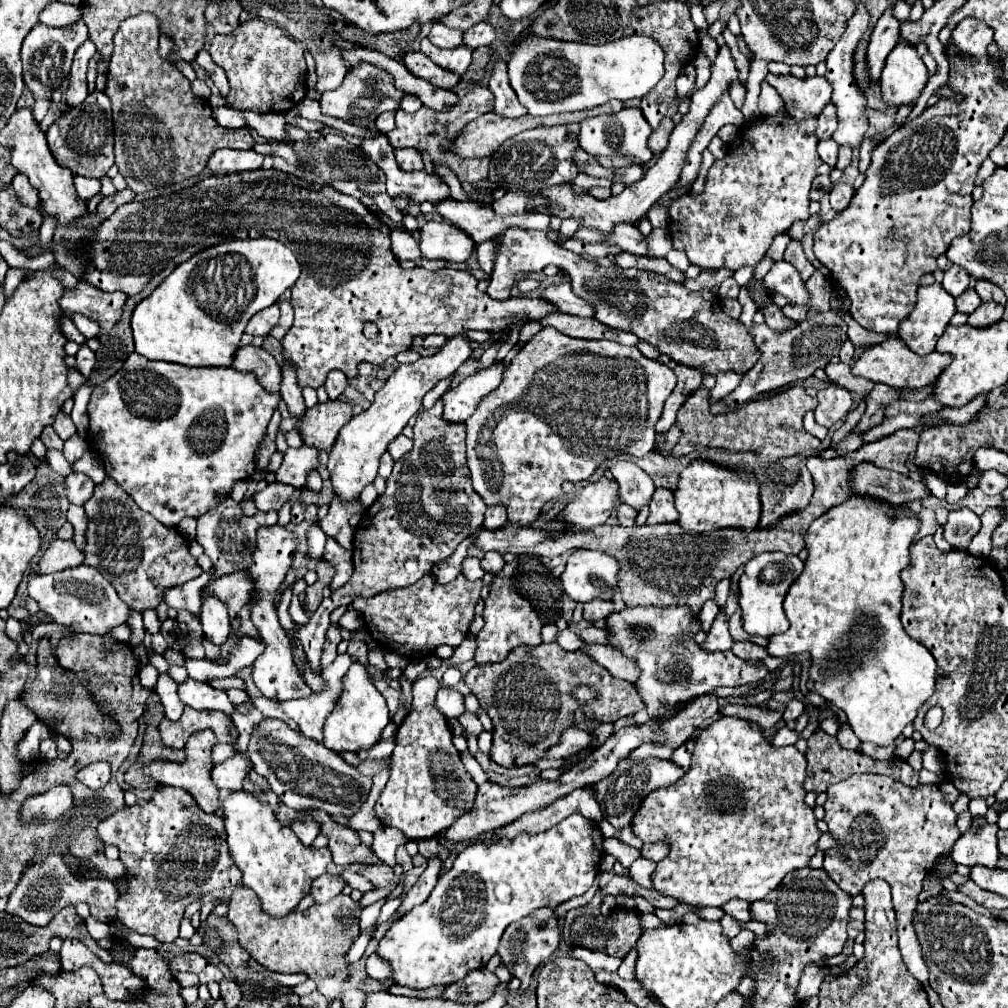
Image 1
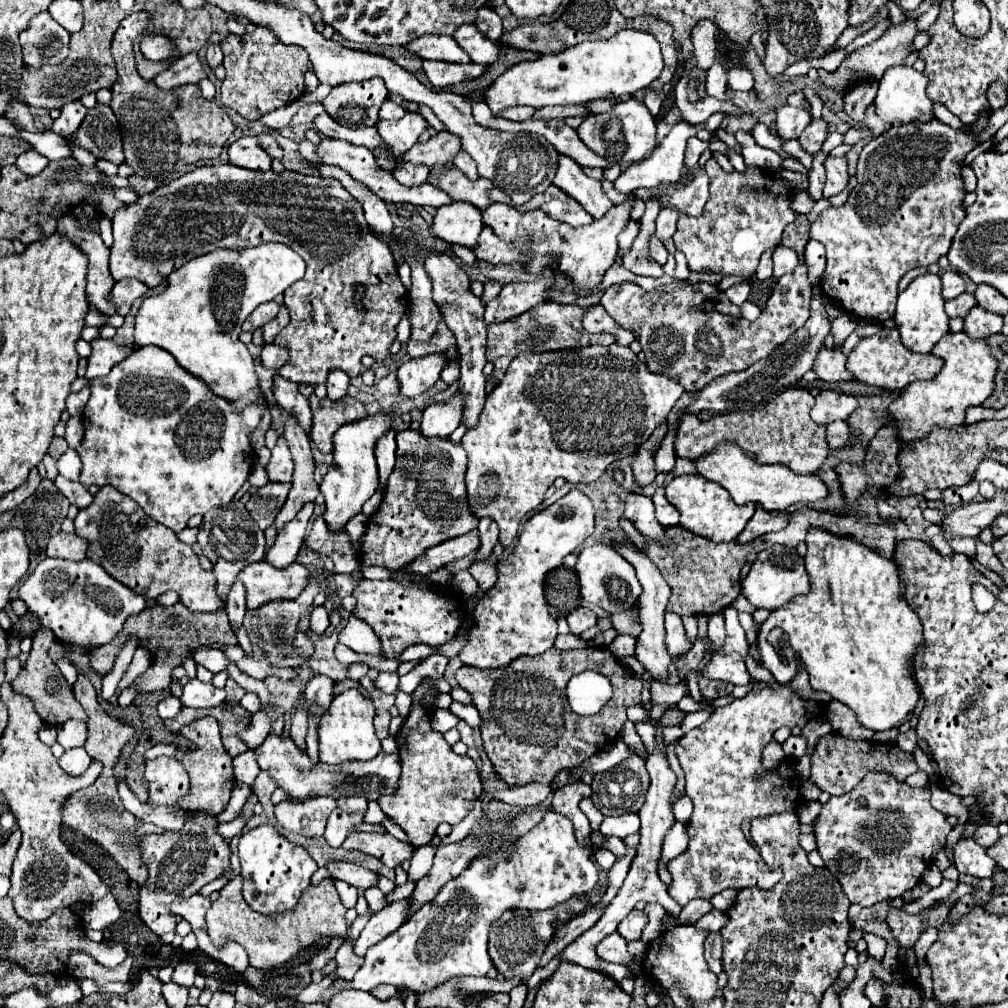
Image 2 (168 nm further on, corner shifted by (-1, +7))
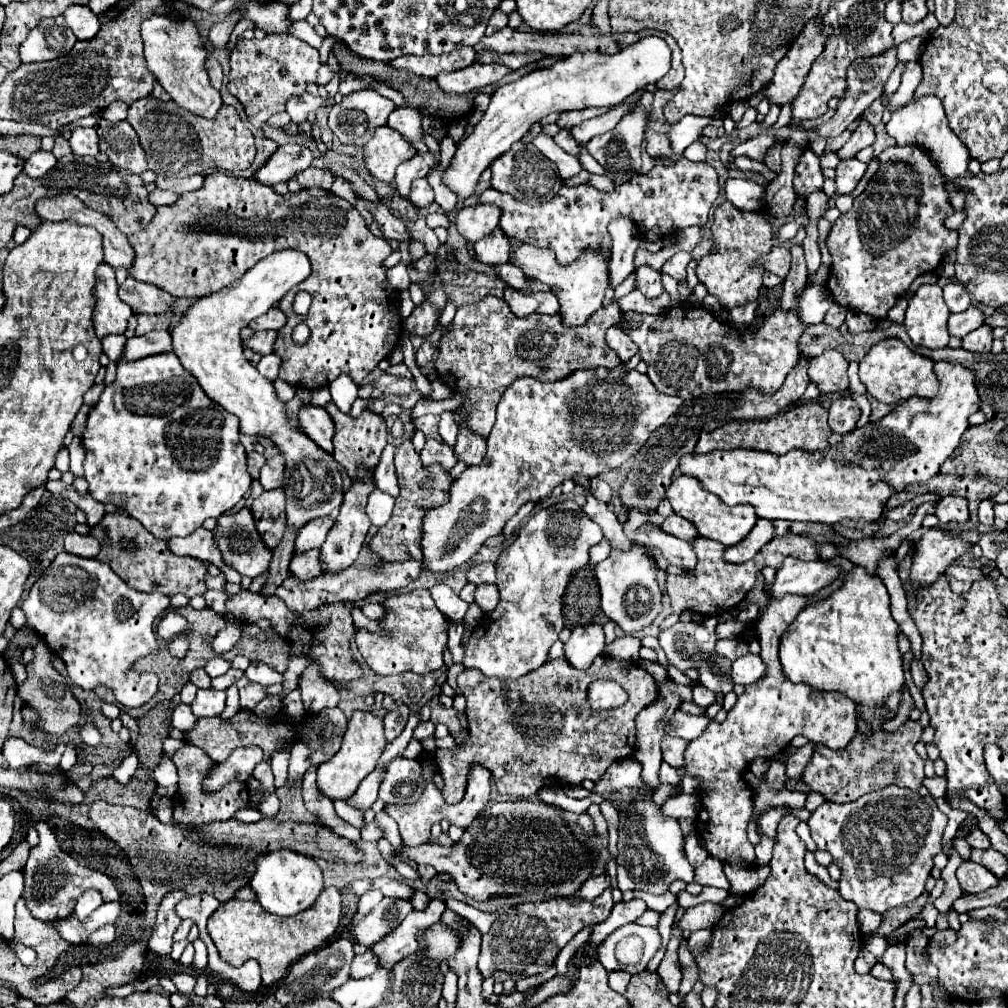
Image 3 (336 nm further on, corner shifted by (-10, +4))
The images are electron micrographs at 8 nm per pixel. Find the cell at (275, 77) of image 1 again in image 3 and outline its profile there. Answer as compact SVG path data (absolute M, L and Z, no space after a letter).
M263 37L263 39L239 39L231 51L231 71L227 89L235 95L251 125L261 129L273 113L285 111L289 97L305 93L309 81L317 81L319 51L309 47L297 37Z

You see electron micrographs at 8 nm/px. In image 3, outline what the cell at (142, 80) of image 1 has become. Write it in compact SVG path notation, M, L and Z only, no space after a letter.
M145 97L129 107L127 121L139 135L141 147L147 153L149 169L157 175L189 177L195 173L205 173L207 169L241 171L255 159L253 135L243 125L235 107L223 105L217 119L203 119L177 107L173 101L163 103L159 99Z

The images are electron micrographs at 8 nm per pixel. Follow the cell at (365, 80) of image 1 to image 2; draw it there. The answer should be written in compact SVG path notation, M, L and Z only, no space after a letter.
M370 78L366 82L348 82L334 86L324 98L326 112L342 126L374 126L378 122L378 110L388 98L382 78Z

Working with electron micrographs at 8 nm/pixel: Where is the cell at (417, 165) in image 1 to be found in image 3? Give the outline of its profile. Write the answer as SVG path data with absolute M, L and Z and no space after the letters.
M425 177L413 183L409 199L411 199L413 205L419 207L419 209L421 209L421 207L427 207L427 205L433 203L433 189L431 189L431 185L429 185L429 181L427 181Z

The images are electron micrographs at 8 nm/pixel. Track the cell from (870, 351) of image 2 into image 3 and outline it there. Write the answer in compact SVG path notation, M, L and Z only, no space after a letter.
M885 339L867 351L863 361L859 363L859 377L865 383L867 393L881 403L895 405L895 403L907 401L909 397L933 399L939 389L939 381L933 373L933 365L935 363L931 363L923 355L913 353L899 339Z

